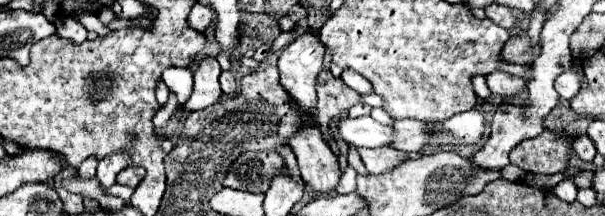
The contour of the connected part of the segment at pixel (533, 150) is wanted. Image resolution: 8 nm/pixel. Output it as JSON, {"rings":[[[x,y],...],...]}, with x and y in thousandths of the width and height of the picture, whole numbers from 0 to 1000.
{"rings":[[[901,602],[891,639],[871,648],[845,694],[845,759],[864,796],[881,806],[921,806],[931,796],[940,731],[940,630],[931,611]]]}

